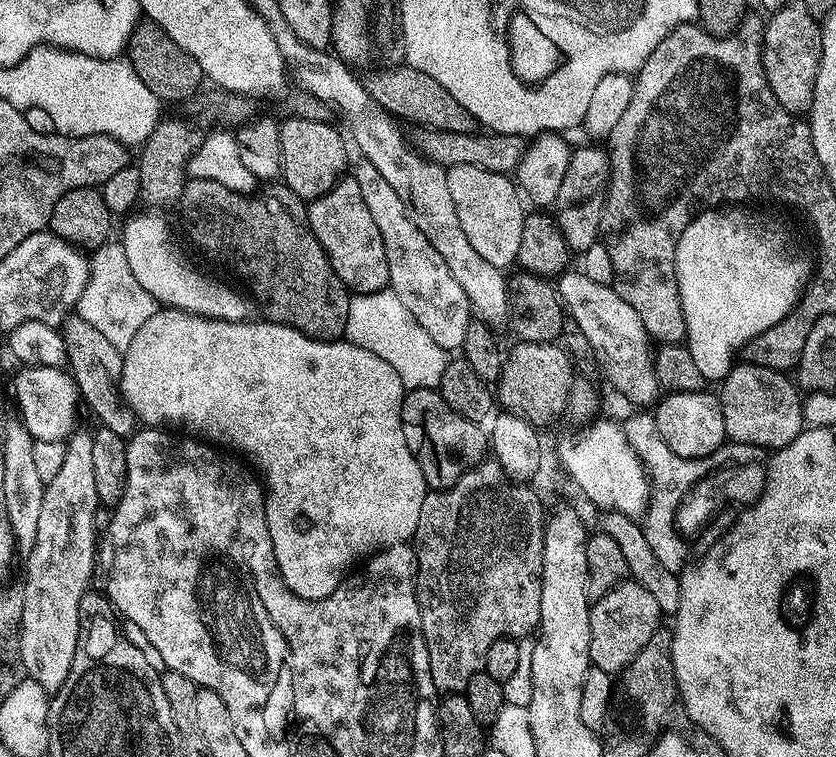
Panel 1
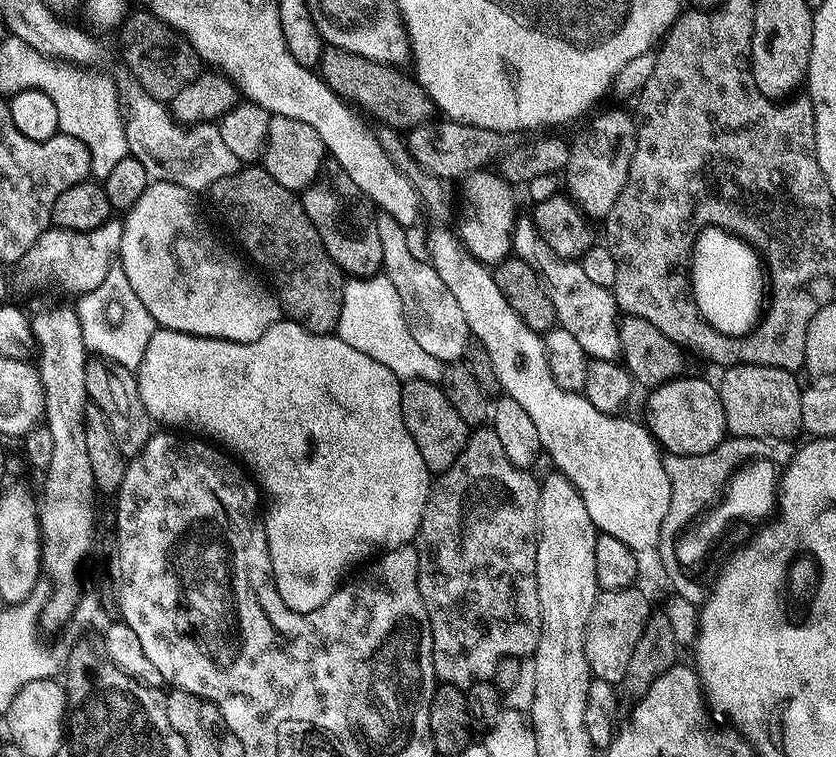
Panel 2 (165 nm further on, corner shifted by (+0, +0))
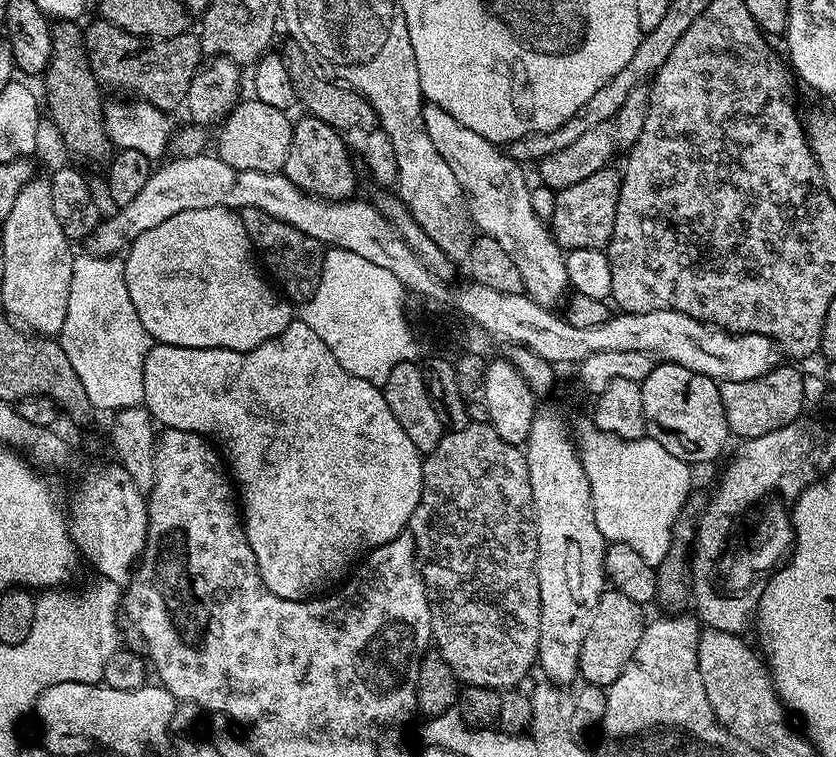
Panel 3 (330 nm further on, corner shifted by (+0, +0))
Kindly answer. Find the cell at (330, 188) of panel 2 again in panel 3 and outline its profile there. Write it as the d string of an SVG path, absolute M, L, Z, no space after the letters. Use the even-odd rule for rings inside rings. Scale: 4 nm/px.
M307 114L301 115L301 120L298 119L292 126L292 138L290 140L290 154L286 154L286 162L282 169L286 178L290 178L290 182L294 182L294 186L298 186L304 192L308 192L311 196L319 196L322 200L351 200L357 195L356 192L356 168L352 165L352 156L348 153L348 148L344 145L345 137L334 126L330 126L326 122L322 122L322 118L310 116Z

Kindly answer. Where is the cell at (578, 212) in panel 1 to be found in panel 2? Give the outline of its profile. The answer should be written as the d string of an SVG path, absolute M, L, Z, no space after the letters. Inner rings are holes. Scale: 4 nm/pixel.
M616 108L596 116L576 137L571 137L571 154L562 173L563 183L568 183L567 191L580 209L590 218L603 218L614 210L622 186L630 174L630 162L636 149L637 121L628 112Z

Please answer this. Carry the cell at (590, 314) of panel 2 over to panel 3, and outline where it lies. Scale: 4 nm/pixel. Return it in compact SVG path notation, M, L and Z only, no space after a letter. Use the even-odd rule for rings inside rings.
M425 103L424 121L430 134L430 140L438 149L438 154L446 158L446 166L454 170L454 178L458 178L458 186L462 186L464 196L468 199L468 212L472 216L472 223L483 235L494 238L494 242L500 243L502 250L510 254L514 266L518 266L518 274L522 274L524 291L534 302L538 302L543 308L555 309L556 303L567 297L570 292L566 266L564 265L565 253L557 246L552 236L549 225L534 212L530 202L530 181L524 177L521 161L509 156L501 145L491 144L482 134L474 134L467 126L462 126L458 118L450 118L446 110L442 110L436 104Z

